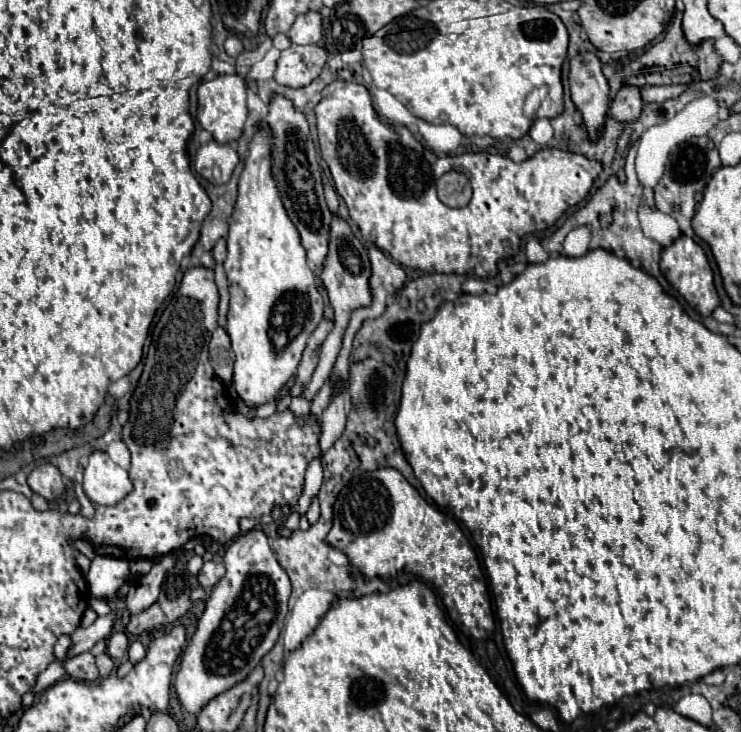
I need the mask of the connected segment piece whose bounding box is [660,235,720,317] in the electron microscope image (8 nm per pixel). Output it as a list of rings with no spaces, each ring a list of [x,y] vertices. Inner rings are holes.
[[[682,235],[682,237],[676,239],[670,247],[666,247],[666,249],[662,251],[660,267],[662,267],[664,275],[668,277],[668,281],[680,291],[680,295],[682,295],[702,317],[712,315],[712,311],[720,305],[720,297],[718,297],[716,287],[714,287],[712,267],[710,267],[710,263],[708,263],[708,257],[706,257],[704,249],[702,249],[694,239]]]

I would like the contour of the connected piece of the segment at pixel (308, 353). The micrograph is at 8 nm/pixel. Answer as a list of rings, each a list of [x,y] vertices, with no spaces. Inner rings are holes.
[[[322,319],[320,325],[318,325],[318,327],[314,329],[314,333],[310,335],[308,345],[306,345],[304,355],[302,355],[302,361],[300,361],[298,371],[296,371],[296,377],[294,377],[294,385],[290,387],[290,395],[292,395],[292,397],[302,395],[304,385],[310,381],[310,377],[312,377],[316,365],[318,365],[318,353],[320,353],[320,347],[322,347],[326,335],[330,333],[330,329],[334,329],[334,321]]]

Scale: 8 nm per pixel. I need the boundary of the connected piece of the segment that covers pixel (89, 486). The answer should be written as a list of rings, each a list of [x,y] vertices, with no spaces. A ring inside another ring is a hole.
[[[94,451],[84,469],[84,493],[96,505],[116,505],[130,493],[128,471],[118,467],[108,453]]]

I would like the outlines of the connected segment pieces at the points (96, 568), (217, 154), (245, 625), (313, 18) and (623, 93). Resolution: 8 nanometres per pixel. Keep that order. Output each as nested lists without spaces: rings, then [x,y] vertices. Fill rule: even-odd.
[[[96,555],[92,559],[90,571],[86,575],[90,595],[94,599],[106,599],[106,597],[116,595],[116,591],[124,583],[126,575],[128,575],[128,561],[126,559]]]
[[[208,141],[206,145],[202,145],[194,161],[196,171],[214,185],[226,183],[236,165],[238,165],[238,153],[230,145],[218,141]]]
[[[252,529],[244,535],[240,535],[224,555],[224,567],[226,575],[218,581],[218,585],[212,589],[206,609],[202,617],[198,619],[198,631],[194,631],[188,647],[182,653],[180,669],[174,679],[176,695],[182,703],[182,707],[190,713],[198,713],[212,697],[220,695],[222,691],[230,689],[232,685],[244,681],[262,661],[262,657],[274,647],[284,617],[288,613],[288,597],[290,597],[290,579],[286,571],[276,561],[268,537],[260,529]]]
[[[318,11],[298,15],[290,29],[290,39],[296,45],[318,43],[322,39],[322,15]]]
[[[624,85],[610,105],[610,115],[618,121],[636,121],[642,105],[640,89],[634,89],[634,85]]]

